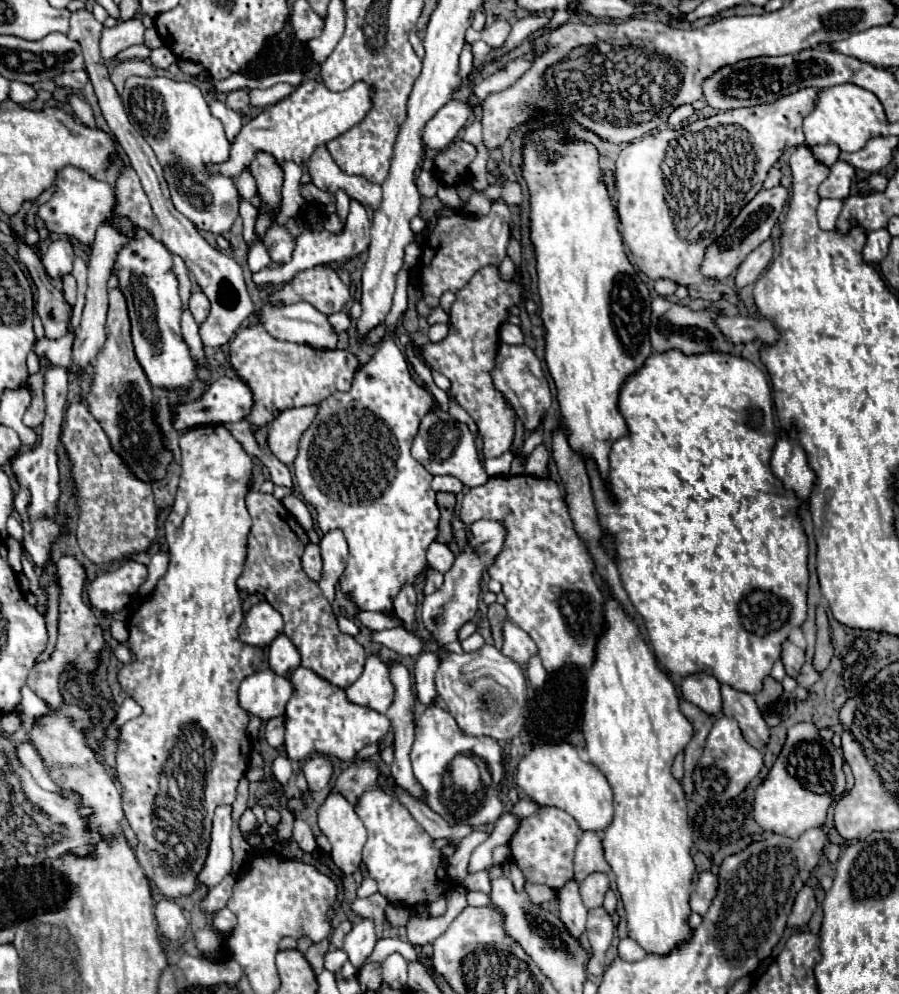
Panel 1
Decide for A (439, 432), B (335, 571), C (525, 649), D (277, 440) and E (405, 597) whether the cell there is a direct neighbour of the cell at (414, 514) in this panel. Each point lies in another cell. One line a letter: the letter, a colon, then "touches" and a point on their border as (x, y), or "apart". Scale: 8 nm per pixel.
A: touches (412, 444)
B: touches (347, 547)
C: apart
D: touches (302, 436)
E: touches (398, 592)

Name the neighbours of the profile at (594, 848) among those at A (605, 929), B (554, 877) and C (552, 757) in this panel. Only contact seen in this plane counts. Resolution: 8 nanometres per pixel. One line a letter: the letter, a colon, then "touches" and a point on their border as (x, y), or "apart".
A: apart
B: touches (574, 853)
C: touches (593, 831)

